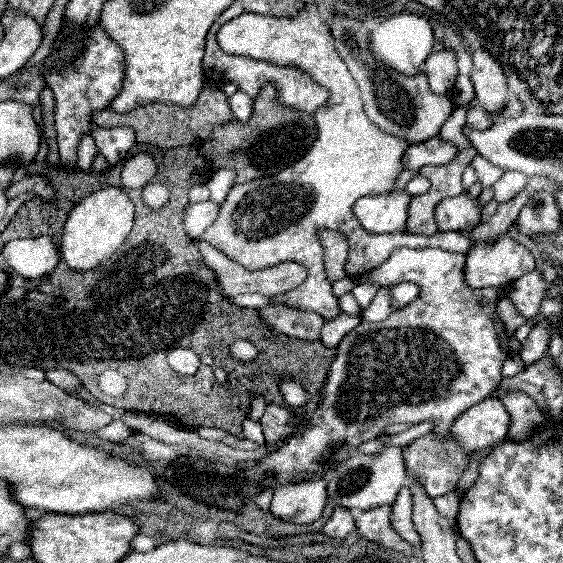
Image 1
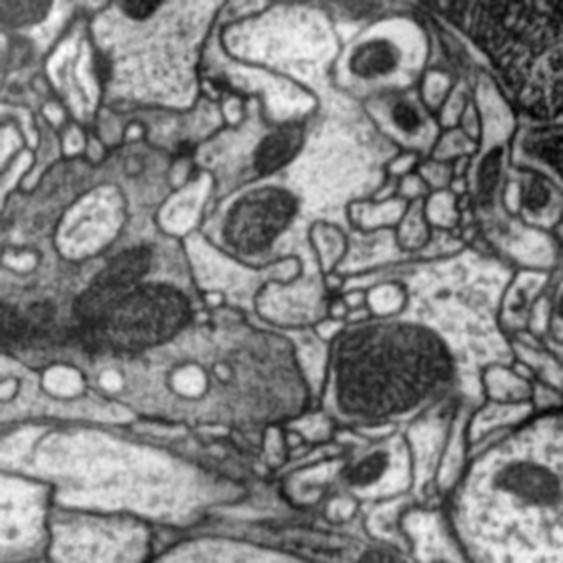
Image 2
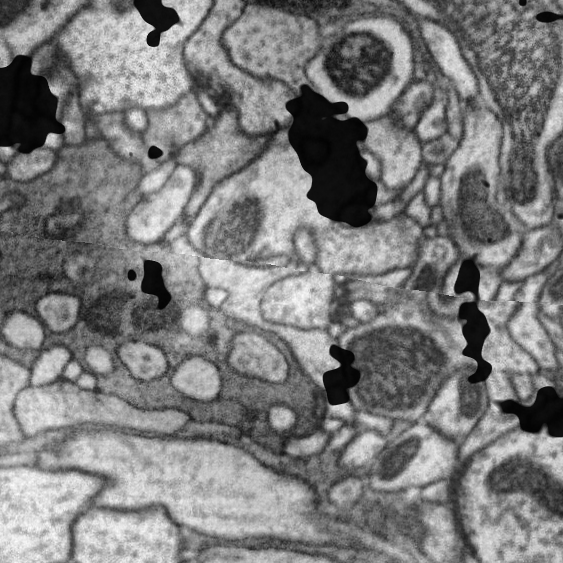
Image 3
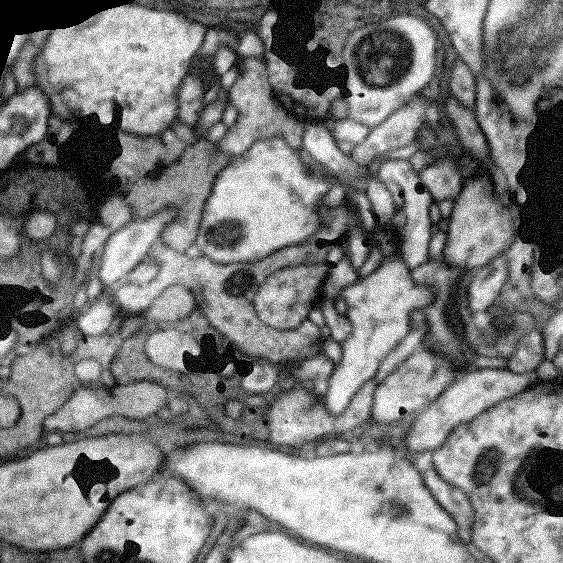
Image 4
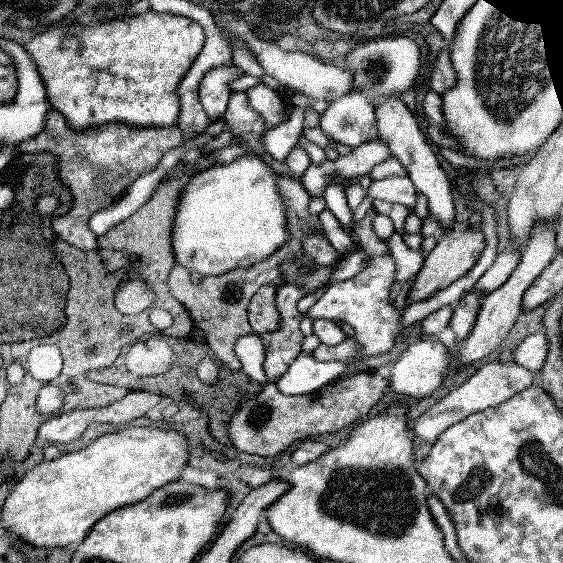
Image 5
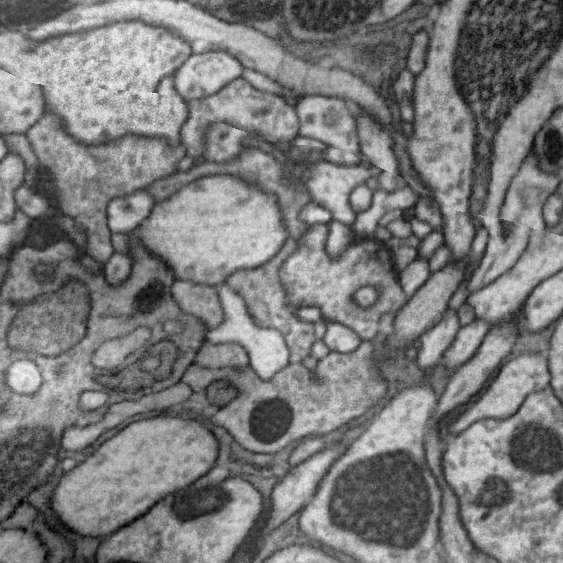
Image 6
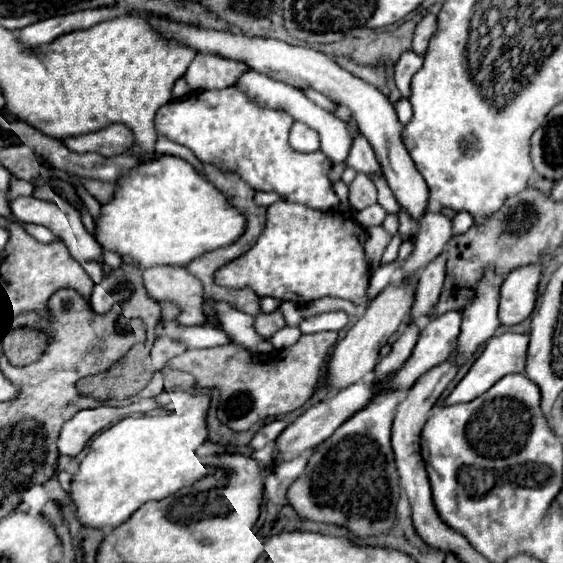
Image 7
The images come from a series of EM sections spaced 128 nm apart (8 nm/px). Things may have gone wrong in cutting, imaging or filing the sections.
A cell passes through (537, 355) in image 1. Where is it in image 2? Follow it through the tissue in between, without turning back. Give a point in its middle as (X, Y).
(540, 317)

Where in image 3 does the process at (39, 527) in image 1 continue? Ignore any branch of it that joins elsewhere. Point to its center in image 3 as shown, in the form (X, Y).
(137, 550)

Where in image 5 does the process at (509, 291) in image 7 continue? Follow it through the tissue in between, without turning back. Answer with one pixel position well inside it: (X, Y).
(553, 279)

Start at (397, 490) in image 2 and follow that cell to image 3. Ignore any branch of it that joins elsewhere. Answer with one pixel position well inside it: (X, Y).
(417, 458)

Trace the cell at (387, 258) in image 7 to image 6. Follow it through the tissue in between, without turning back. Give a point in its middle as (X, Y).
(435, 240)

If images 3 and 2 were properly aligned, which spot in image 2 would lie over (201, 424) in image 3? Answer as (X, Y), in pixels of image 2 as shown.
(188, 423)

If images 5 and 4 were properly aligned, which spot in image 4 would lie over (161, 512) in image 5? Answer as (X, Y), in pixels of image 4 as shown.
(170, 501)

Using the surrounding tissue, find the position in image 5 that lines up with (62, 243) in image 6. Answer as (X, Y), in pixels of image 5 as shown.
(46, 238)

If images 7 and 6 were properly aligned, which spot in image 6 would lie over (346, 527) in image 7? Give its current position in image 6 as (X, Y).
(369, 542)

